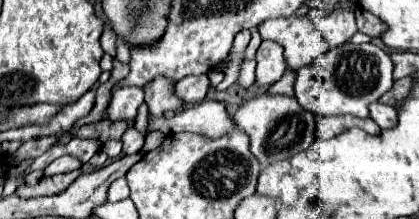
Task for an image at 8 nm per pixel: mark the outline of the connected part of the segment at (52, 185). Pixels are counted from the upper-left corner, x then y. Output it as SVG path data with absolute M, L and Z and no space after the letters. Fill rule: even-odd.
M72 171L72 173L64 173L64 175L52 175L52 177L42 177L38 181L38 185L28 187L28 185L20 185L20 191L16 191L18 197L30 199L30 197L40 197L40 195L58 195L62 191L66 191L74 179L80 175L82 171Z

